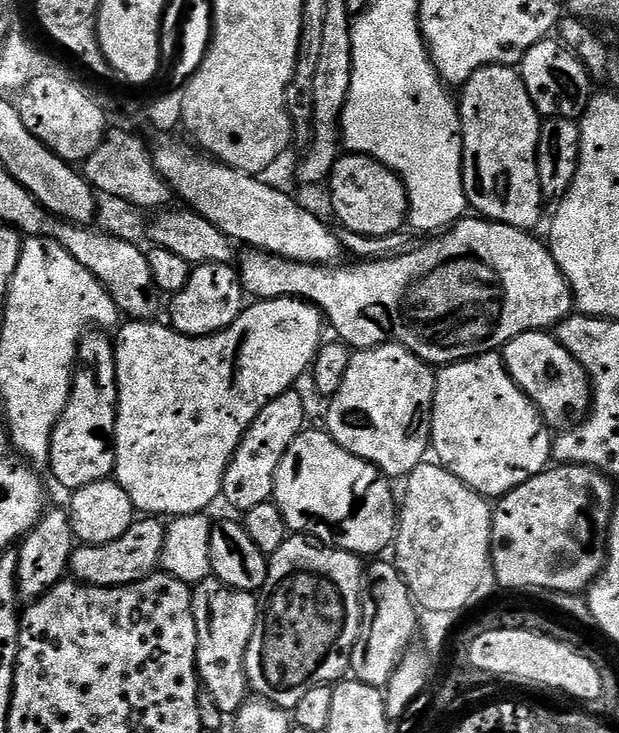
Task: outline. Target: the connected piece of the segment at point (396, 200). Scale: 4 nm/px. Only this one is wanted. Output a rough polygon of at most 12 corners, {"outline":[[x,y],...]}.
{"outline":[[341,155],[332,167],[340,228],[401,231],[408,192],[374,158]]}

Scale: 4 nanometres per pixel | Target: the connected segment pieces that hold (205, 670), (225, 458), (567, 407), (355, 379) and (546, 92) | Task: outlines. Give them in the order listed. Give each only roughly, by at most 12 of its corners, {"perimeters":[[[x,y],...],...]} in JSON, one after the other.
{"perimeters":[[[210,575],[192,588],[196,675],[214,706],[250,696],[257,597]],[[315,304],[184,336],[129,319],[117,484],[207,513],[246,430],[325,339]],[[547,331],[502,349],[512,381],[552,430],[592,407],[586,370]],[[353,351],[326,430],[389,478],[425,463],[436,372]],[[559,39],[530,46],[518,71],[541,117],[579,121],[588,68]]]}

